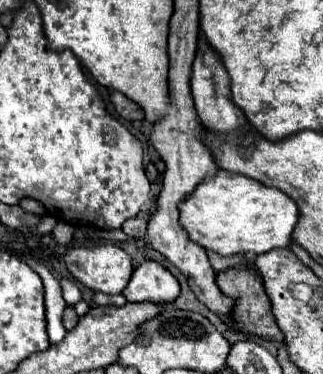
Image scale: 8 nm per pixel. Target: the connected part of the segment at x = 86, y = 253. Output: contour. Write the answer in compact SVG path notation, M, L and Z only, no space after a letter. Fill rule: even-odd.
M101 243L101 245L79 245L79 247L71 247L65 253L65 265L69 269L69 273L81 281L85 287L93 289L93 291L101 291L107 295L115 295L121 293L131 275L133 275L133 265L131 265L131 255L127 251L123 251L121 247L113 245L113 243Z

